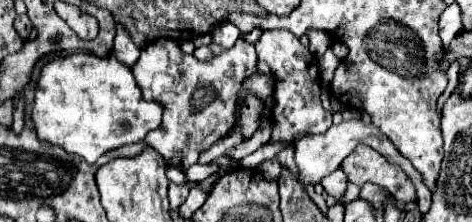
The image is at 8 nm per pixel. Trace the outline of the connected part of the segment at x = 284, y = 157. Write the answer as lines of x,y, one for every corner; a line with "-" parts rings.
289,146
280,151
276,157
279,159
281,165
286,166
294,175
299,174
299,170
294,161
294,147

